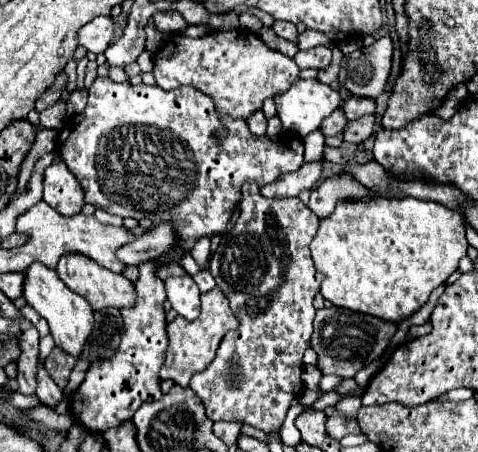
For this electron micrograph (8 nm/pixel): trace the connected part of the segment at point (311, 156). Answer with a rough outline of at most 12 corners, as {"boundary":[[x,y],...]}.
{"boundary":[[313,131],[303,139],[305,163],[321,161],[325,137]]}

